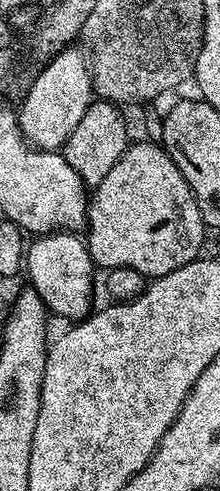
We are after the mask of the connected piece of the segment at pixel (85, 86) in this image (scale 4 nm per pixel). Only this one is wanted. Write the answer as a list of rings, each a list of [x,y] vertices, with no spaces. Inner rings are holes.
[[[78,48],[60,50],[32,79],[17,109],[19,130],[28,146],[39,151],[59,151],[73,135],[81,115],[93,103],[91,87],[91,66],[88,58]],[[21,106],[21,107],[20,107]]]

